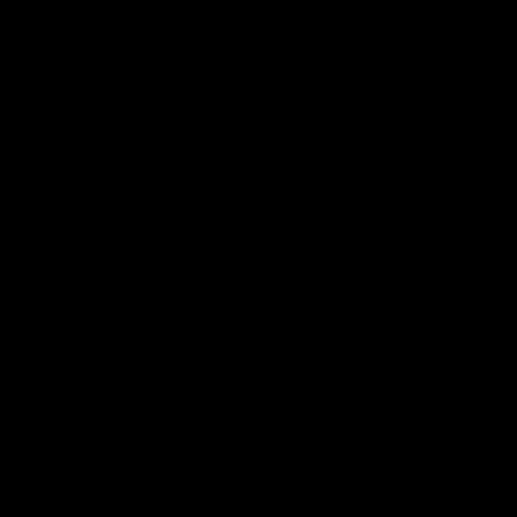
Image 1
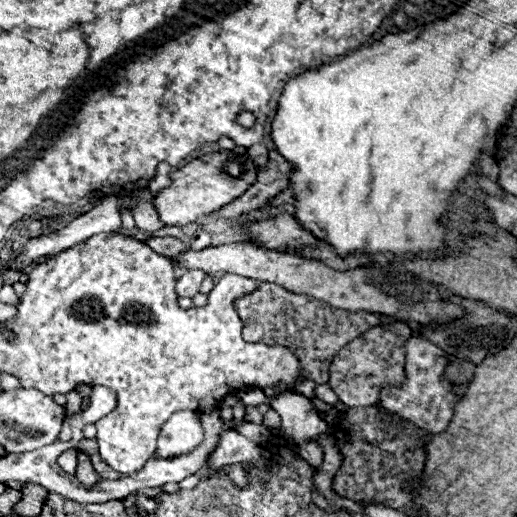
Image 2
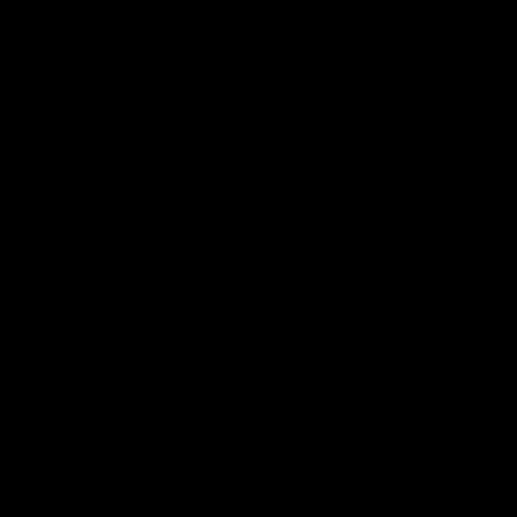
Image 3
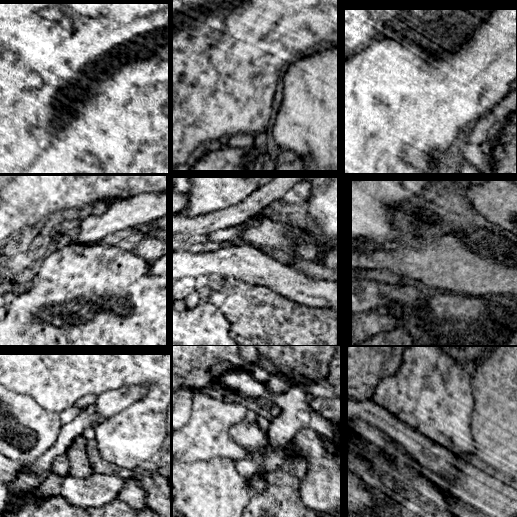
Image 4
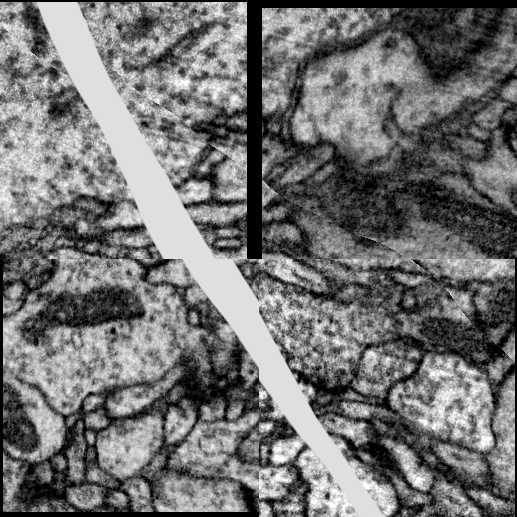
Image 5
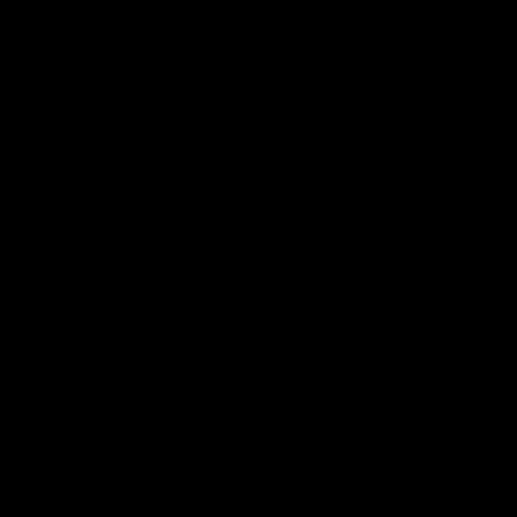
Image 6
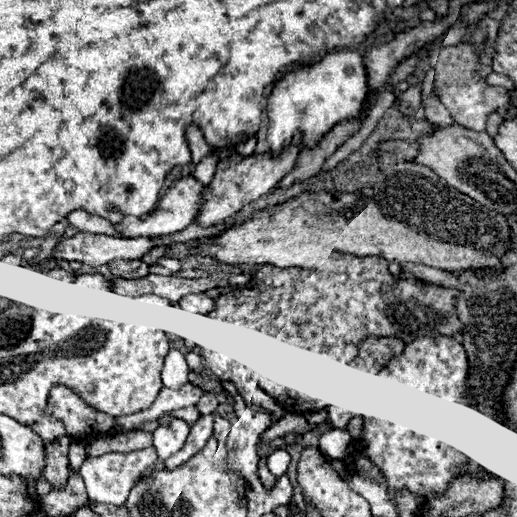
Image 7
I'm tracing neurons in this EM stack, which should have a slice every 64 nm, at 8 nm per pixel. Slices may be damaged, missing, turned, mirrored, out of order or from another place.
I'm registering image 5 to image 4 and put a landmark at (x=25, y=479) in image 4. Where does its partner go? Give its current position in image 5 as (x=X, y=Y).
(x=26, y=483)

